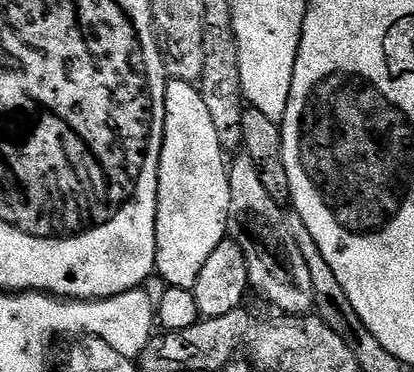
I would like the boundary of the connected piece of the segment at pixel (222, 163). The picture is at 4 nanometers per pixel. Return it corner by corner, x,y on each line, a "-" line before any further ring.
169,80
165,83
165,127
163,128
163,144
161,145
161,159
159,160
159,176
157,177
157,269
160,281
166,287
192,291
193,285
199,280
199,272
203,272
203,264
207,264
211,252
219,248
221,241
229,233
229,209
231,208
231,184
229,183
229,167
227,151
219,144
219,132
215,132
215,123
207,112
207,104
203,104
200,89
192,82

